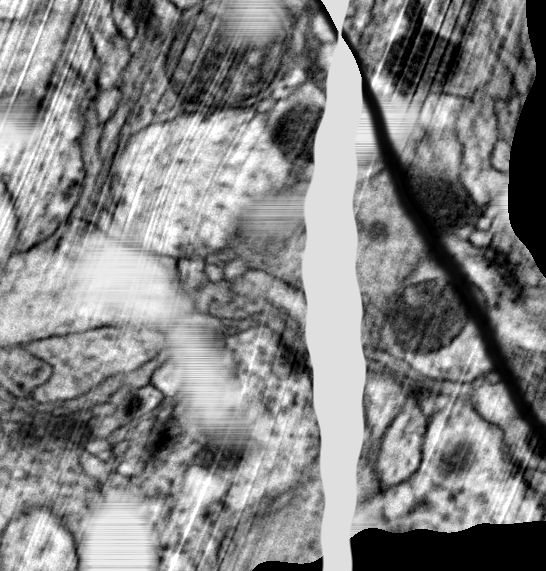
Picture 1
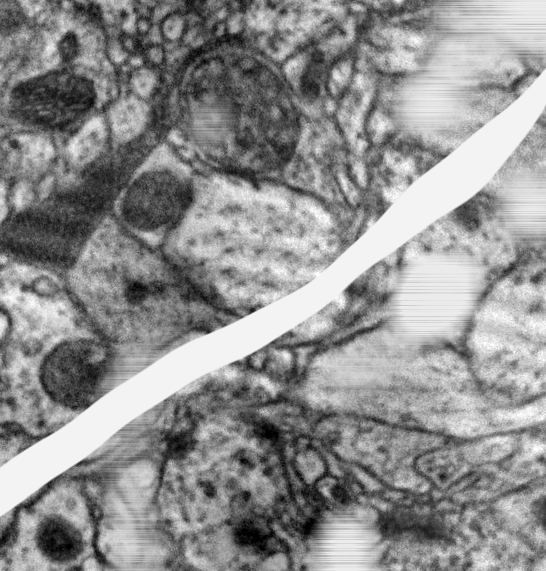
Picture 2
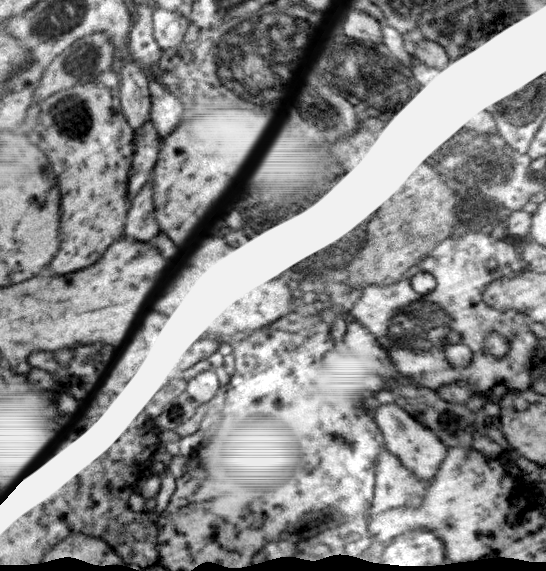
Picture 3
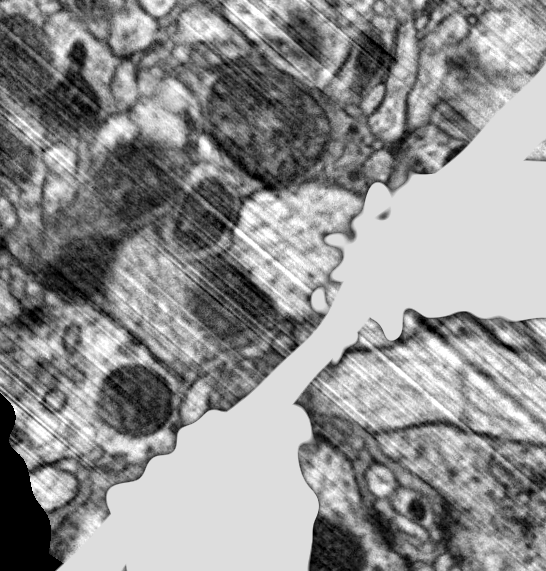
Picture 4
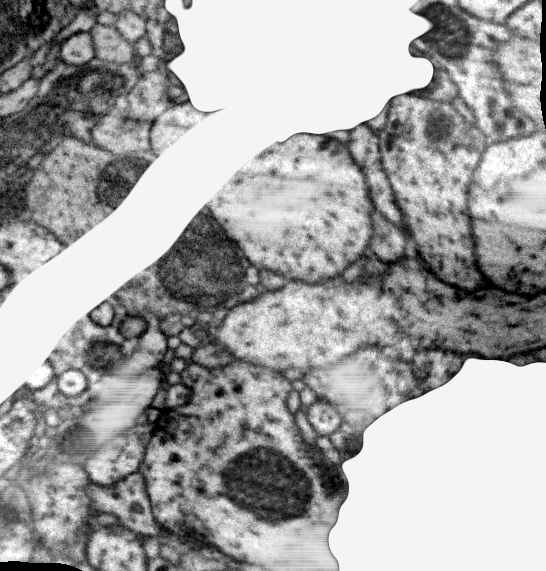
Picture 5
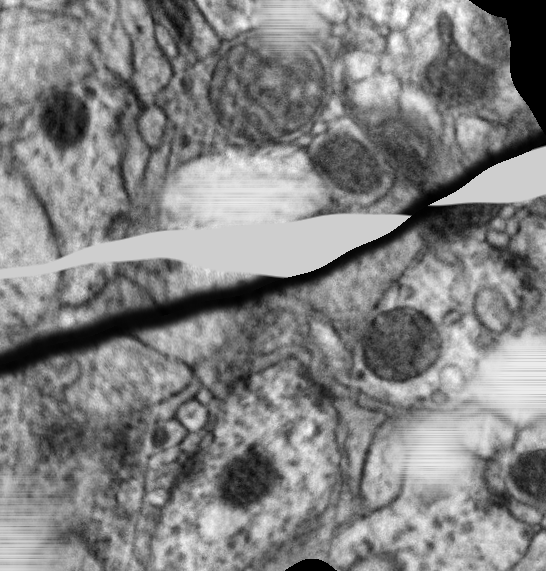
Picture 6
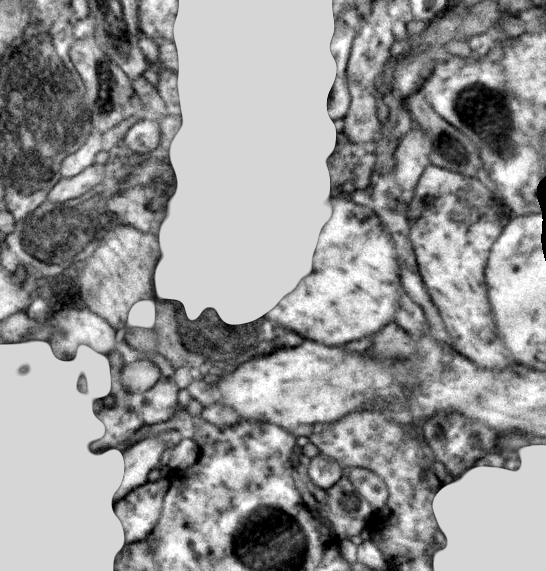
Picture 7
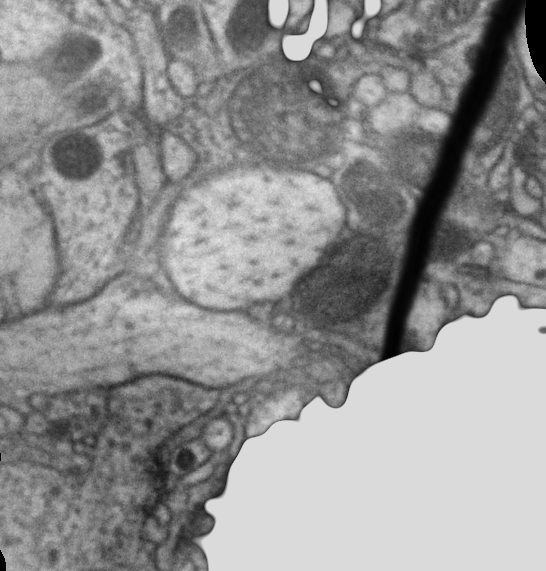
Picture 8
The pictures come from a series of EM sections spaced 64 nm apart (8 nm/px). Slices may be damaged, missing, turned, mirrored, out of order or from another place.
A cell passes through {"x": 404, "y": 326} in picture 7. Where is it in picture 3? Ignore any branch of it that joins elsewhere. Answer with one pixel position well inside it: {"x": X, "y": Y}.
{"x": 142, "y": 225}

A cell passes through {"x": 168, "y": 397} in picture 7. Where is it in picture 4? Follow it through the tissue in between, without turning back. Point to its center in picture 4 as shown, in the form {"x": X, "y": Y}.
{"x": 126, "y": 404}

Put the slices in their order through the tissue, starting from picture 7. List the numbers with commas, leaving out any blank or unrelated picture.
7, 5, 3, 8, 4, 6, 1, 2

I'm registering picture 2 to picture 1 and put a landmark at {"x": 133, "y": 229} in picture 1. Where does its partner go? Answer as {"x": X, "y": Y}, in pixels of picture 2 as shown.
{"x": 339, "y": 319}

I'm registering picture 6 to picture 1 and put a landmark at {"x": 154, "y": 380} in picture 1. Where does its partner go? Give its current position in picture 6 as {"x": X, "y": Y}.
{"x": 180, "y": 415}

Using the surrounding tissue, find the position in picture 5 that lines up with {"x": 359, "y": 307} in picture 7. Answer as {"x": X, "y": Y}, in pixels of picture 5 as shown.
{"x": 338, "y": 238}

